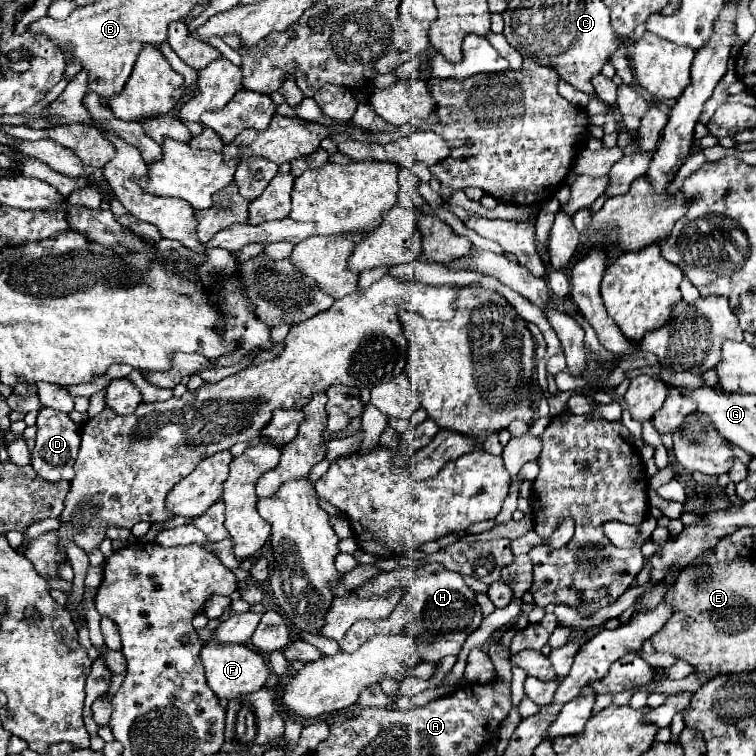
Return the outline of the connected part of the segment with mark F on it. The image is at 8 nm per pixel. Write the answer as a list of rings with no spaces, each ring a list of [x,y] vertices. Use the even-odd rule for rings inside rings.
[[[206,644],[200,652],[200,660],[204,666],[204,676],[208,686],[216,692],[218,698],[226,698],[232,700],[238,694],[246,694],[246,692],[254,692],[258,688],[264,686],[268,674],[270,674],[270,666],[266,662],[266,656],[246,644]]]

